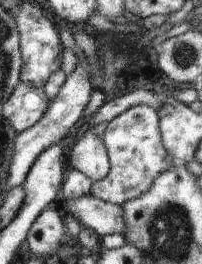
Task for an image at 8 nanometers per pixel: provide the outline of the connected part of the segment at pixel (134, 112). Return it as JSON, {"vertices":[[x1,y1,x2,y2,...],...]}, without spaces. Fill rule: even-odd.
{"vertices":[[138,104,130,107,108,122,102,139,109,157,109,172,104,179,93,181,91,183,91,194,105,202,110,202,122,206,128,200,135,200,143,193,146,193,154,180,167,169,170,169,174,163,173,157,166,151,161,140,159,128,159,115,152,106]]}

